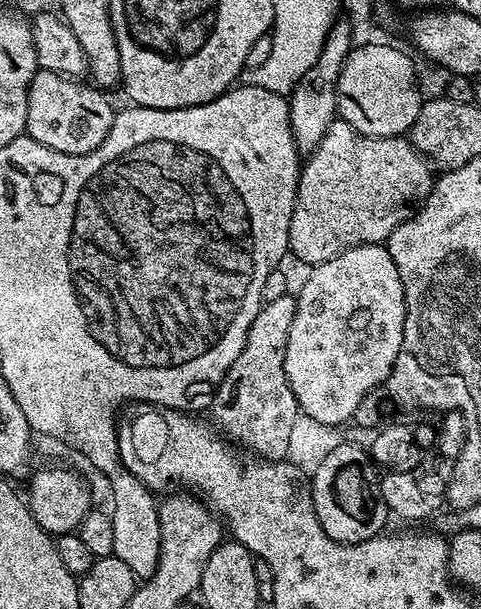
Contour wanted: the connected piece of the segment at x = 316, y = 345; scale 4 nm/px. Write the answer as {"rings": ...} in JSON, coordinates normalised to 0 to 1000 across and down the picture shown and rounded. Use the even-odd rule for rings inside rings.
{"rings":[[[800,402],[734,404],[653,438],[649,453],[640,453],[632,473],[615,488],[615,519],[599,545],[590,594],[599,631],[626,678],[665,690],[667,696],[709,701],[711,693],[730,691],[726,686],[742,677],[761,647],[800,629],[823,598],[823,585],[840,558],[844,524],[840,466],[832,460],[832,447],[823,447],[823,433]]]}

